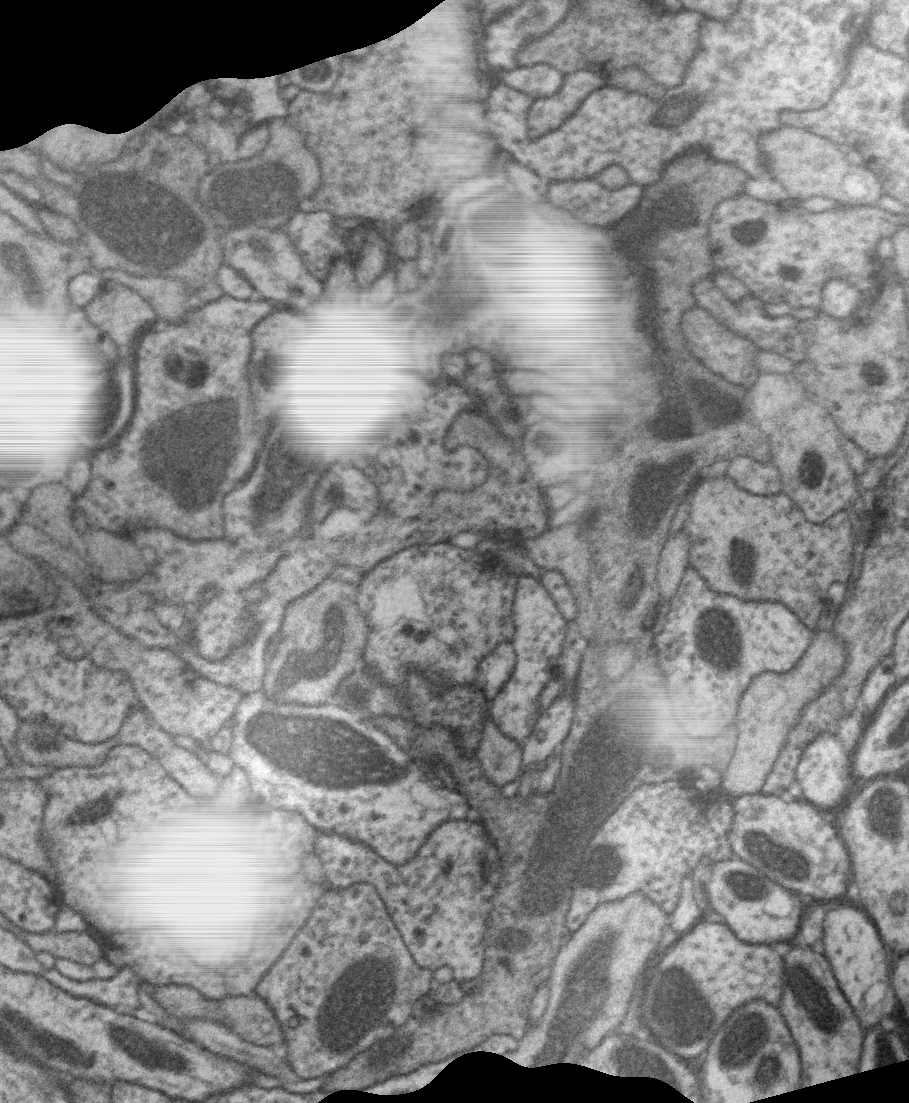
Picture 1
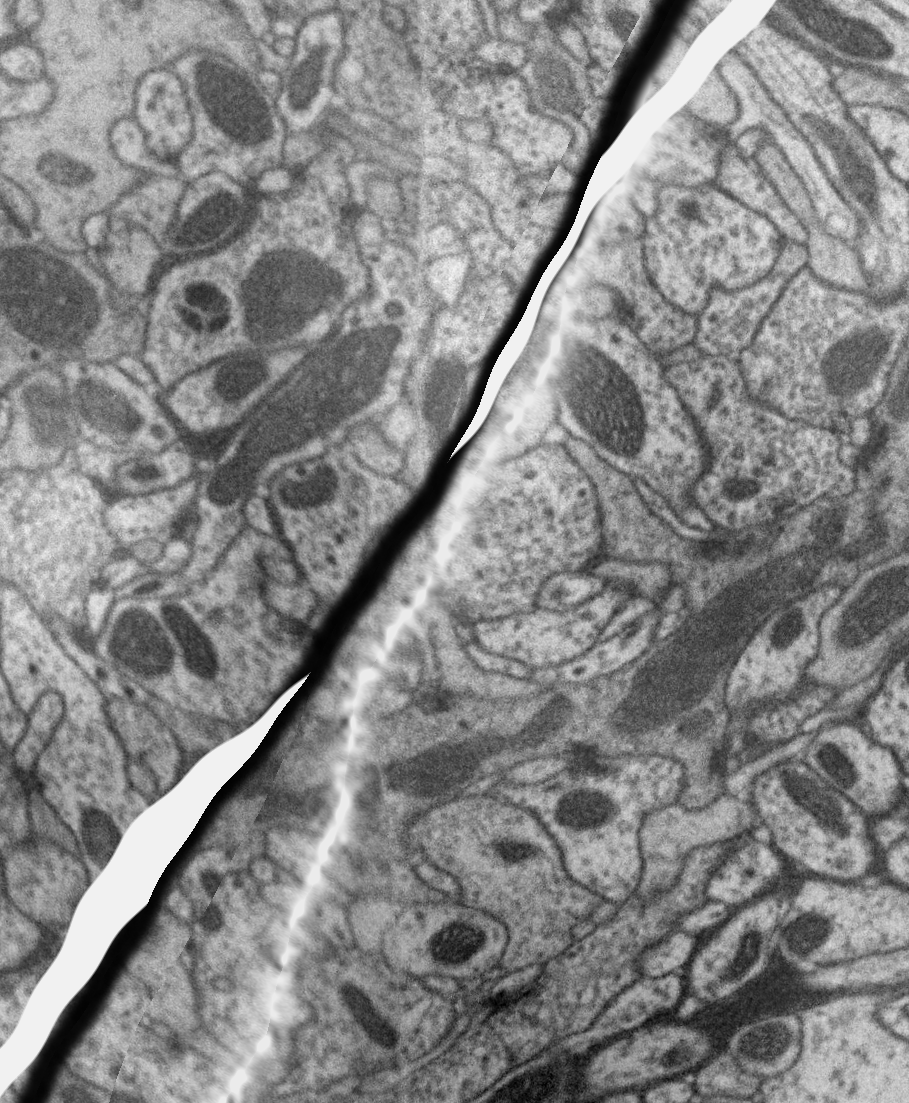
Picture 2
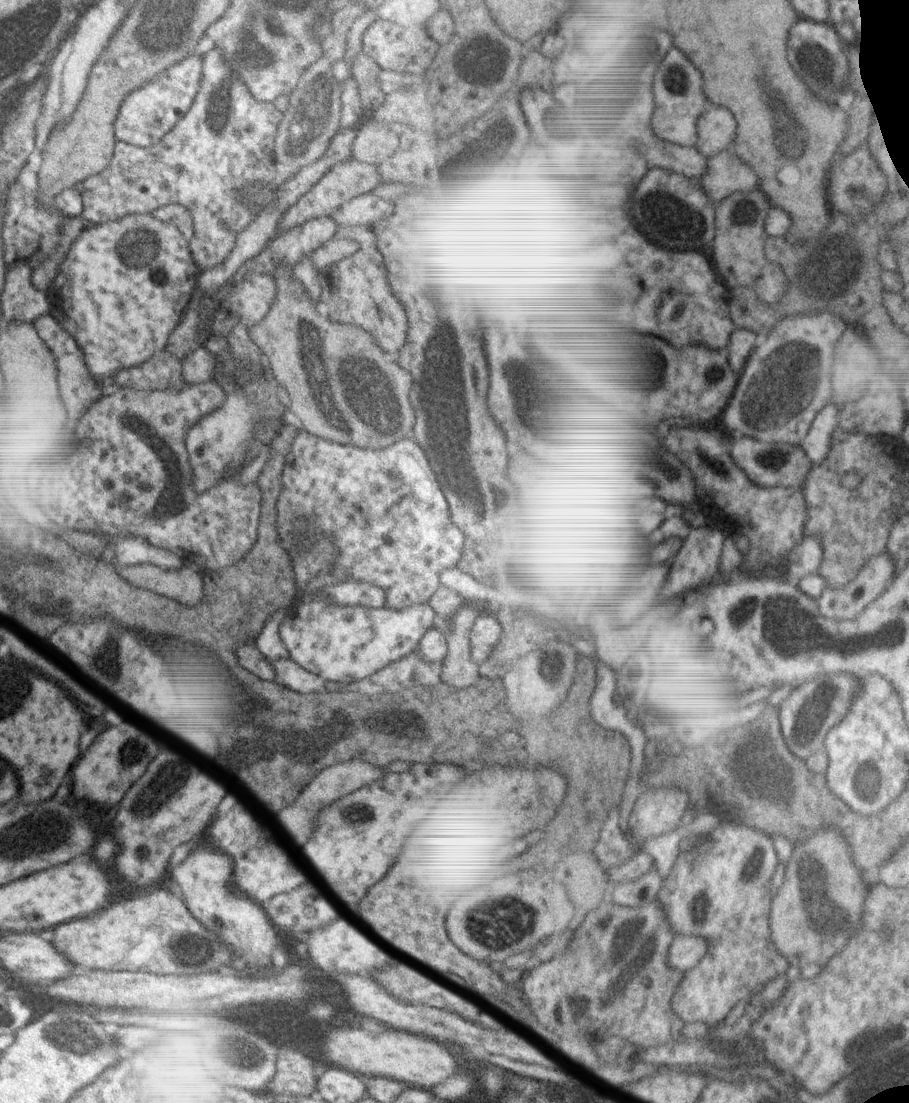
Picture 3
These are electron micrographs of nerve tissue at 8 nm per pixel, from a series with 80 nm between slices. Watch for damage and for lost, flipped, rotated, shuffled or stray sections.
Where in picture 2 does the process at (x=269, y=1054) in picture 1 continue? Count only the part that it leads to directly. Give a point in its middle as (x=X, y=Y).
(x=758, y=111)

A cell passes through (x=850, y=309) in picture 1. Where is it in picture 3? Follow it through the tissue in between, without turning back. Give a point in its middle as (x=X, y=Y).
(x=687, y=952)

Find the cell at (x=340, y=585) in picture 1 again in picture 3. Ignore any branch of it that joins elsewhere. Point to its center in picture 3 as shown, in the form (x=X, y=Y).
(x=336, y=378)

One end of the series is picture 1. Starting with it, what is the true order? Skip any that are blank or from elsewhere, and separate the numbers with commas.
1, 2, 3

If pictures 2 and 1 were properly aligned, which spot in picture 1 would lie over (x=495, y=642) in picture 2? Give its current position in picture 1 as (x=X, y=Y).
(x=532, y=589)

